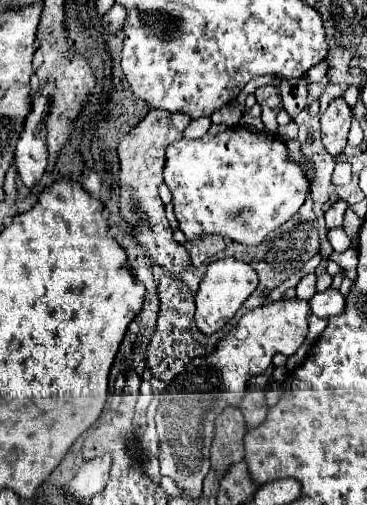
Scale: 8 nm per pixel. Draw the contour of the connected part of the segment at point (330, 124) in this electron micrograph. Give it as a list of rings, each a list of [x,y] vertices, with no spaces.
[[[341,98],[331,100],[329,108],[321,116],[321,140],[329,154],[337,156],[347,146],[347,134],[351,126],[351,106]]]

